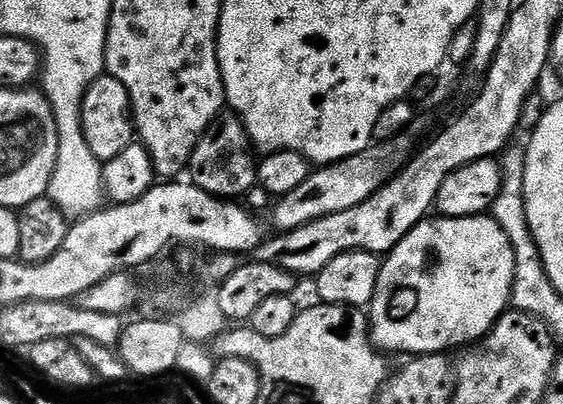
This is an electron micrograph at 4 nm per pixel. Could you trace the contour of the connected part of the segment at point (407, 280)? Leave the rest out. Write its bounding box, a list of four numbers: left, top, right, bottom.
[370,216,515,356]

